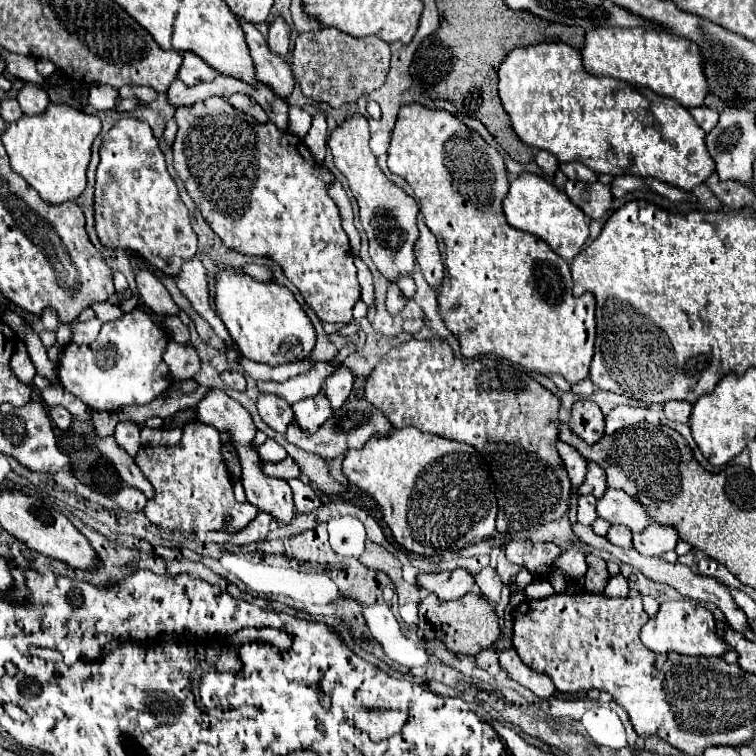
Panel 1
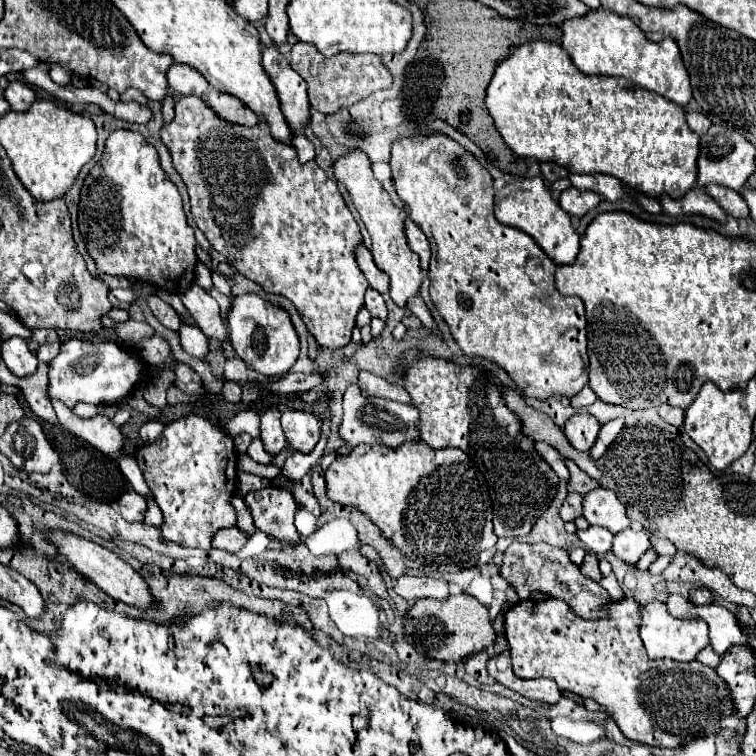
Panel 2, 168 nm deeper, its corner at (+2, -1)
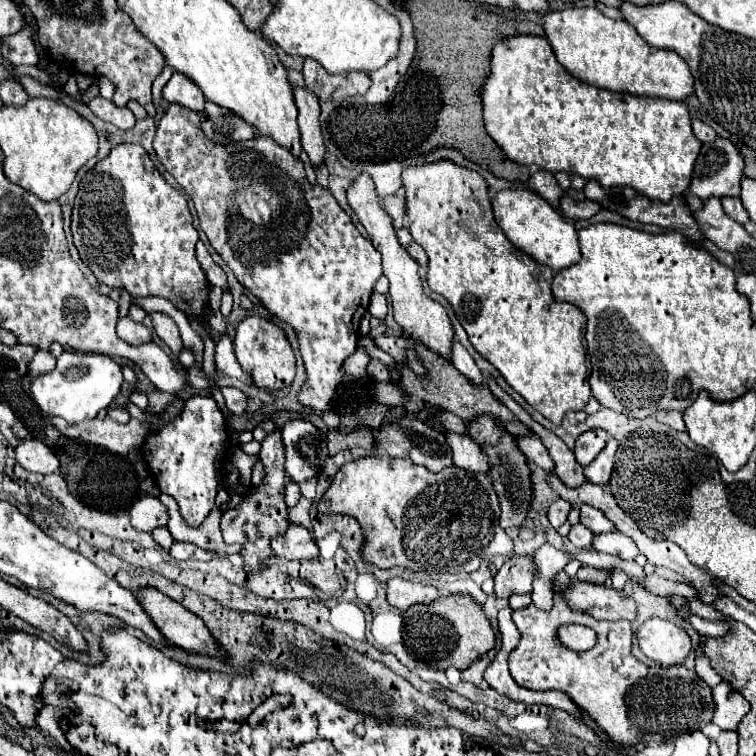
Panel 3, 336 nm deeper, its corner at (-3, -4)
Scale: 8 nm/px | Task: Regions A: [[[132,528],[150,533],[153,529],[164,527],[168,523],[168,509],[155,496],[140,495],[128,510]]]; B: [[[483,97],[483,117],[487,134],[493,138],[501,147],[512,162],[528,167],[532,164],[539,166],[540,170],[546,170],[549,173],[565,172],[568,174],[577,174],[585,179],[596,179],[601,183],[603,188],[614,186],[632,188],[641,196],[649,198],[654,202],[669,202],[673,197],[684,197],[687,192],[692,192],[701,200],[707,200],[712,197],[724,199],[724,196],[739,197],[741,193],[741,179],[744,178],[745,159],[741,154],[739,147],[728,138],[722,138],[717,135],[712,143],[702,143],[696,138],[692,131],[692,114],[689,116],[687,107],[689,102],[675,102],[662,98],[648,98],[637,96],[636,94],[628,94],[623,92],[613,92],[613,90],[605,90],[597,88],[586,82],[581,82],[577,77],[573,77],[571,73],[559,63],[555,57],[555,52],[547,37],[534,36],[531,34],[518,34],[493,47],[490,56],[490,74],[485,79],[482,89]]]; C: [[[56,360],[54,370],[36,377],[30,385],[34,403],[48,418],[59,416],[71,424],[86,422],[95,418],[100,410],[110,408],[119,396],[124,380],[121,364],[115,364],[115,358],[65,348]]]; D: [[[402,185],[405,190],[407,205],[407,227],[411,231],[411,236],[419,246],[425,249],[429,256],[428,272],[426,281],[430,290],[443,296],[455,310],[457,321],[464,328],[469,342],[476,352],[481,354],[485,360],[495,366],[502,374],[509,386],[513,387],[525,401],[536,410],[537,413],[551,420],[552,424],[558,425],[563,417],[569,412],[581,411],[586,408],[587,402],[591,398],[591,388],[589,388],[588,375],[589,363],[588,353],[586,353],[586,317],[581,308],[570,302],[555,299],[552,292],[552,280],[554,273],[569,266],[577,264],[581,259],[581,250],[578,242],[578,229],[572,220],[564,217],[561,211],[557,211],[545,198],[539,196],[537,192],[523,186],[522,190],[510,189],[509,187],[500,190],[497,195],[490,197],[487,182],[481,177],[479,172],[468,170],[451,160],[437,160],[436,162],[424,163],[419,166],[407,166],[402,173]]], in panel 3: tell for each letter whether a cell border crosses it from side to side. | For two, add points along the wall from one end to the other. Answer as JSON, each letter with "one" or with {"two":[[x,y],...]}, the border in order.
{"A":"one","B":{"two":[[702,143],[694,161],[692,178],[688,185],[689,190]]},"C":"one","D":{"two":[[492,197],[492,211],[498,227],[518,247],[554,272]]}}

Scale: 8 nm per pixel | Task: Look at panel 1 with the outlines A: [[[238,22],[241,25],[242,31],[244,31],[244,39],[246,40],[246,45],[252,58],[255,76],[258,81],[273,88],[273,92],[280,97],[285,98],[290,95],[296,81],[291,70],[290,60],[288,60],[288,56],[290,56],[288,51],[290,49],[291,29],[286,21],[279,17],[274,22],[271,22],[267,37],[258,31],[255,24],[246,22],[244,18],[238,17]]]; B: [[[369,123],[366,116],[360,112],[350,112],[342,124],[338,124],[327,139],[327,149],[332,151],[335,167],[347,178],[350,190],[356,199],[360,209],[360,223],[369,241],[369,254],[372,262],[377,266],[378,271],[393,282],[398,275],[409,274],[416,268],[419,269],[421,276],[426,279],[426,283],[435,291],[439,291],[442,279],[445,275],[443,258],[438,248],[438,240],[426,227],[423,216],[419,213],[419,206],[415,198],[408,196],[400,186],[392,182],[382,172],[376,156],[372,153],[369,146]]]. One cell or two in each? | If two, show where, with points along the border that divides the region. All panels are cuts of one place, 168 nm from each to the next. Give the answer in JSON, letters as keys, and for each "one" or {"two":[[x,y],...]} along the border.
{"A":{"two":[[266,37],[267,47],[277,55],[287,58]]},"B":{"two":[[419,214],[416,217],[418,234],[412,246],[416,267]]}}

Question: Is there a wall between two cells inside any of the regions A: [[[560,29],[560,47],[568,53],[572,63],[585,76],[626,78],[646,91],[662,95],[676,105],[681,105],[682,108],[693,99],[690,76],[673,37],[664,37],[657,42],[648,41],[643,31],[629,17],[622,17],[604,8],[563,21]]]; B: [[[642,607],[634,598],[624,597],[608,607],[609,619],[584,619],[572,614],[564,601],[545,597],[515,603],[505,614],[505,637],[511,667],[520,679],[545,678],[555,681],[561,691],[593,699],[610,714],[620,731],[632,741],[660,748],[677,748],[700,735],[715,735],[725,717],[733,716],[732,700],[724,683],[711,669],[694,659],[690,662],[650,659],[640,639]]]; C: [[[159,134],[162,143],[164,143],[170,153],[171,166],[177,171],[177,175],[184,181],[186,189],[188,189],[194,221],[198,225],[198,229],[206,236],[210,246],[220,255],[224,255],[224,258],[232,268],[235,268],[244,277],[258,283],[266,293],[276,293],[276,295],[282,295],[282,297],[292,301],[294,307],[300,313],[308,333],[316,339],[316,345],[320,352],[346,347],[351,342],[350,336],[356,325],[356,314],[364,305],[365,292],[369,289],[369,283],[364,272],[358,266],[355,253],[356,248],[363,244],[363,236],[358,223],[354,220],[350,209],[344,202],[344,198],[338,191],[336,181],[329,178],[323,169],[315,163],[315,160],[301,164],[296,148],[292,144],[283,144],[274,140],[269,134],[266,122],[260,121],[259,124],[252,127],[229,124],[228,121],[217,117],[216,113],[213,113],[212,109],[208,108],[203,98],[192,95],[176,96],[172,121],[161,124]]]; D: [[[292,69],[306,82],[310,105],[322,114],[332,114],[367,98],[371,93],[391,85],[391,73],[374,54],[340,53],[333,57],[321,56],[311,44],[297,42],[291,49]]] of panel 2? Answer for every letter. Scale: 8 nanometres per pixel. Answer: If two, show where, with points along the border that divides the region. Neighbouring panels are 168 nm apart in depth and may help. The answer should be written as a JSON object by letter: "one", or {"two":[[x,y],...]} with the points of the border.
{"A":"one","B":"one","C":"one","D":"one"}

